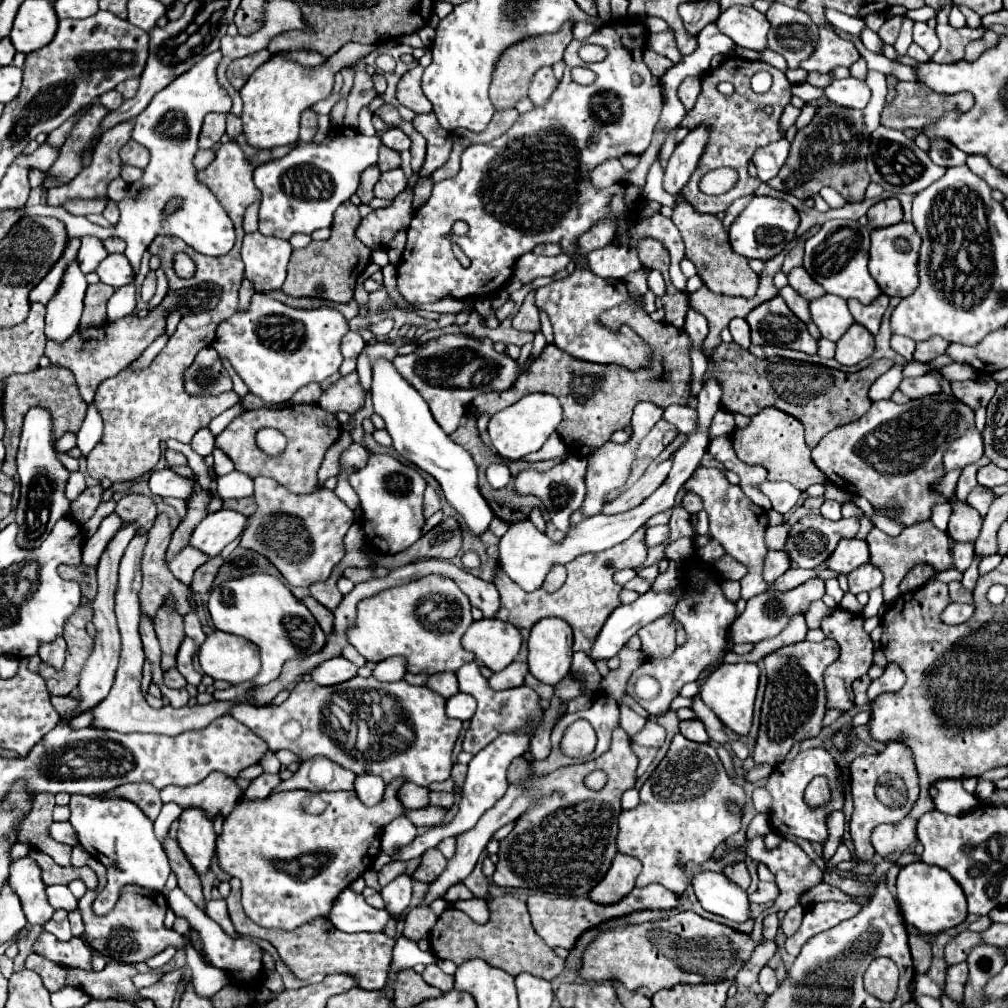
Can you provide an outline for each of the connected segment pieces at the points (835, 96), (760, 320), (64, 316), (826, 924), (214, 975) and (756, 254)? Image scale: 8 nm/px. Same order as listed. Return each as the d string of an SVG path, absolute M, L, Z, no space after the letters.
M853 77L833 81L829 87L825 87L825 95L831 103L849 109L865 109L871 99L871 91L867 83Z
M781 295L755 307L747 315L747 323L751 325L751 341L755 345L777 345L809 355L817 353L817 339L809 335L807 325L793 315Z
M71 261L67 265L67 271L63 273L63 283L51 297L51 303L47 303L45 335L49 339L61 343L71 333L75 333L83 311L85 289L87 289L85 275L79 271L79 263Z
M829 901L829 903L815 903L809 905L803 917L803 923L799 927L799 931L791 937L787 937L785 941L785 949L791 955L799 955L801 947L817 933L827 931L831 927L835 927L837 923L841 923L843 919L853 917L859 911L857 903L837 903L837 901Z
M185 941L185 951L187 951L187 965L191 967L191 985L199 997L213 997L217 991L221 991L229 979L223 971L209 967L201 955Z
M753 197L749 205L733 221L729 239L735 253L747 259L767 261L779 255L787 247L787 243L793 241L797 227L799 227L799 215L787 201L773 199L773 197Z

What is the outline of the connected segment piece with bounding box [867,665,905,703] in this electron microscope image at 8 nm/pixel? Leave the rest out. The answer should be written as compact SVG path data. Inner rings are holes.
M887 665L885 673L875 679L869 689L867 689L867 697L869 697L869 703L873 703L881 693L889 693L889 691L899 691L905 683L905 675L903 671L897 667L897 665Z

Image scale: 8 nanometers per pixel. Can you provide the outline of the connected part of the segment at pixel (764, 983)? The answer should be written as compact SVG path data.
M763 967L763 969L761 969L761 973L759 973L759 985L761 985L763 993L767 993L767 995L771 995L771 993L777 989L779 981L777 981L775 971L773 971L771 967Z

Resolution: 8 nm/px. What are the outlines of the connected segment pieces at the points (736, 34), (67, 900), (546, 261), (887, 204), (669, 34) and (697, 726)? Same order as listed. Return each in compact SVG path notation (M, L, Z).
M733 5L725 9L715 25L739 47L747 47L753 51L761 51L767 47L769 21L751 5Z
M51 885L47 887L47 899L53 909L63 909L63 911L73 911L77 909L77 899L69 891L67 885Z
M533 253L523 255L517 265L515 265L515 277L527 285L537 277L545 277L545 275L555 275L557 271L565 269L569 265L571 257L567 253L555 257L539 257Z
M895 197L879 201L867 211L867 219L869 219L869 227L871 229L879 229L879 227L887 227L887 225L893 225L893 223L899 223L903 219L901 203Z
M667 29L663 33L651 33L651 41L649 41L649 49L653 49L659 55L665 55L667 59L671 59L673 63L679 63L683 59L683 55L679 53L677 45L675 45L675 35L673 29Z
M695 719L695 721L681 721L679 729L681 729L681 733L687 739L691 739L695 743L709 743L711 741L707 731L705 731L705 727L703 727L703 723L699 719Z

